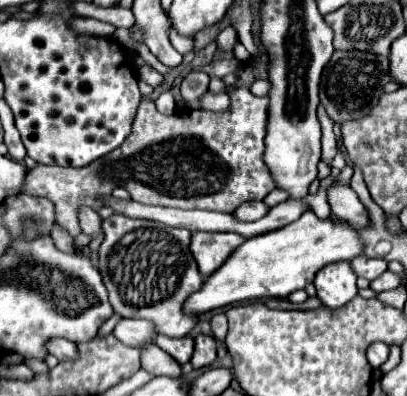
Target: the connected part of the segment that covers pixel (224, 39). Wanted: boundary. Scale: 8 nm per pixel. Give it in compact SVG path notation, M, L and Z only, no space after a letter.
M227 26L219 36L217 36L217 46L223 50L233 50L233 44L237 42L237 30L233 26Z

